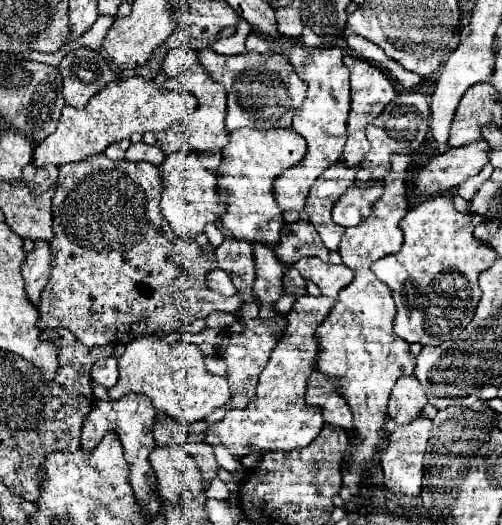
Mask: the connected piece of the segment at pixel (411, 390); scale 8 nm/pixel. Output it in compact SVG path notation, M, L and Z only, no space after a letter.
M400 377L390 393L388 417L392 417L396 423L408 423L420 415L426 403L428 399L424 397L424 389L418 385L416 377Z

